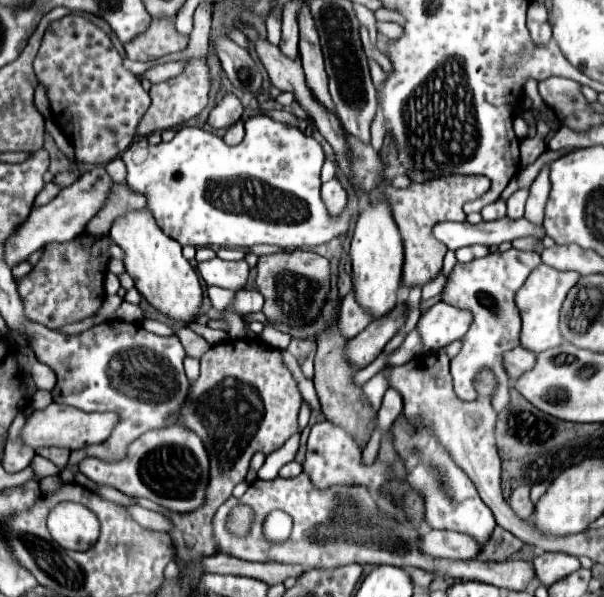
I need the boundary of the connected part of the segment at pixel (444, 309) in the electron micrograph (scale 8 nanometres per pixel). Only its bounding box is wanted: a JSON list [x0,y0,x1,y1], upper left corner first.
[417,301,471,353]

